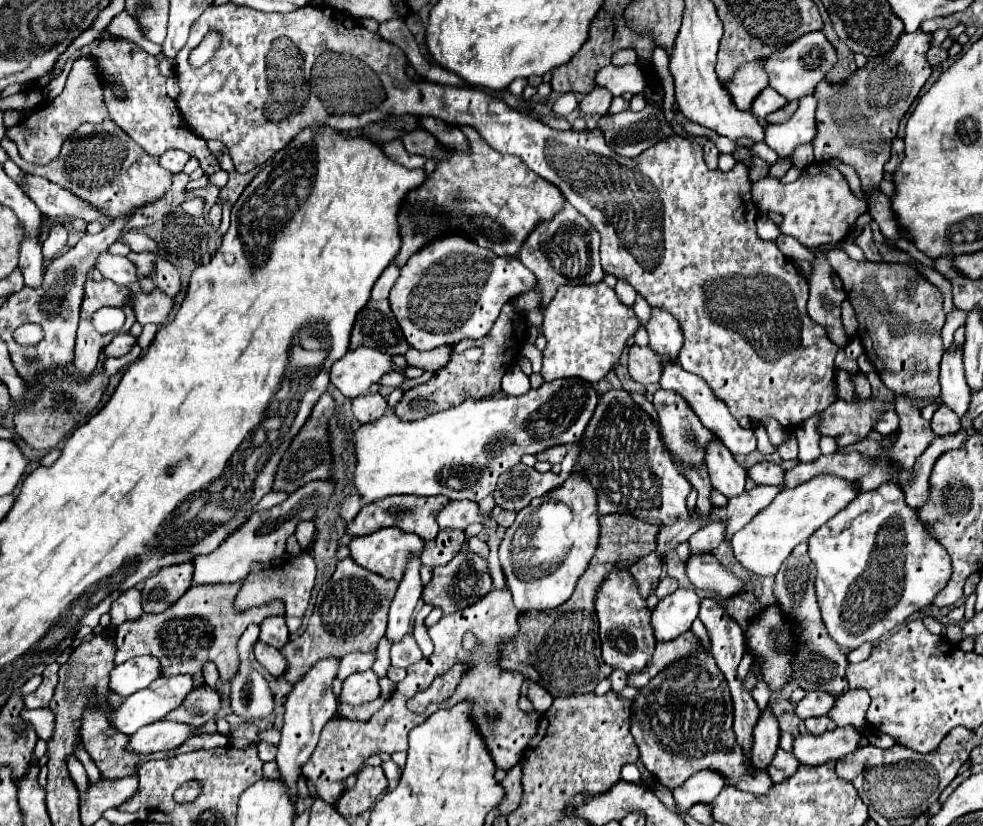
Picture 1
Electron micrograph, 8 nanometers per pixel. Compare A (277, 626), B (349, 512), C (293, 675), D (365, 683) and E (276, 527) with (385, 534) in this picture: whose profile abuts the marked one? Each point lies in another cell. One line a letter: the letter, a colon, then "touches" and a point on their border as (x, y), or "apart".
A: apart
B: apart
C: touches (370, 570)
D: apart
E: apart

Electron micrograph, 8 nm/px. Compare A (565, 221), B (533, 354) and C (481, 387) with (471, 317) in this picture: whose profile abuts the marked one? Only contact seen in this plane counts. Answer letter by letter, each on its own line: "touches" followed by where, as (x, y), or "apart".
A: touches (528, 270)
B: apart
C: touches (488, 331)

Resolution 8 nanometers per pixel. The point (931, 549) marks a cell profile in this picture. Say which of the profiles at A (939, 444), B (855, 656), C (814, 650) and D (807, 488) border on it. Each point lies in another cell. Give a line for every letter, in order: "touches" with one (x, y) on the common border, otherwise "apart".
A: touches (904, 497)
B: touches (860, 645)
C: touches (815, 574)
D: touches (832, 515)

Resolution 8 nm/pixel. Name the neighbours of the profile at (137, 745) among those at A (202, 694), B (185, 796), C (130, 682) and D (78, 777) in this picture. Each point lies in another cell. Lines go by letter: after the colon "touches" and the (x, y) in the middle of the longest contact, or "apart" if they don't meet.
A: touches (180, 722)
B: apart
C: apart
D: apart

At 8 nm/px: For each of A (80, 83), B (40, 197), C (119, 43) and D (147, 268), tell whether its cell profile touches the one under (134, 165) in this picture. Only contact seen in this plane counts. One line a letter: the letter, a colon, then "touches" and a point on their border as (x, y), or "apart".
A: touches (60, 149)
B: touches (70, 192)
C: touches (132, 139)
D: apart

